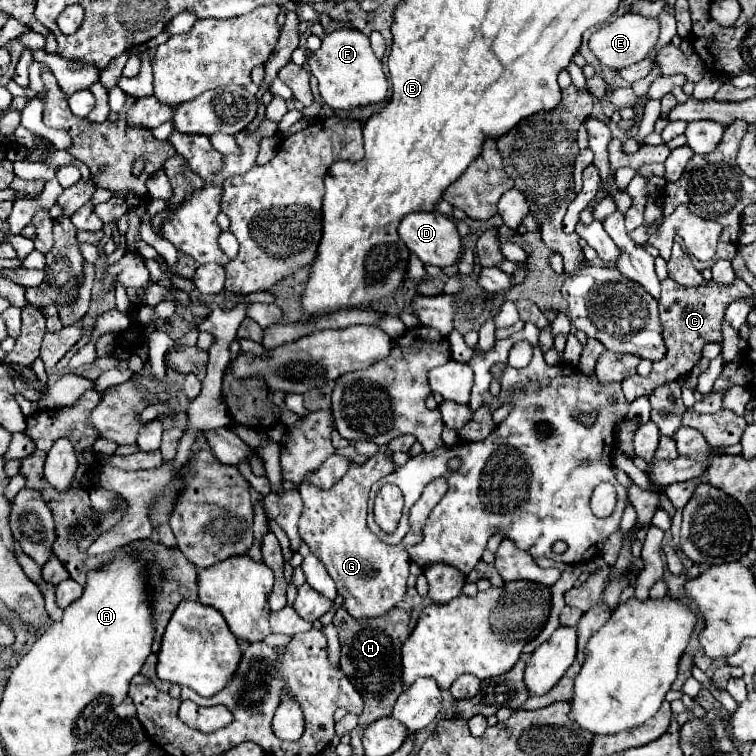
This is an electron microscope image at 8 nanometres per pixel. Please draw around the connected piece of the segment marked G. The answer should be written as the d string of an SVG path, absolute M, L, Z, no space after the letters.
M376 453L364 465L352 463L344 477L328 491L320 491L312 485L300 485L304 501L304 511L298 523L300 537L310 545L312 553L324 561L338 593L344 597L344 609L356 619L388 613L404 599L406 593L406 579L410 575L406 549L384 545L366 525L370 487L392 471L390 455L386 457L384 453Z

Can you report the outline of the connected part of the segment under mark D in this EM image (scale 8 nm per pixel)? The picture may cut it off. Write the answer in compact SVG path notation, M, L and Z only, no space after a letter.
M440 211L432 213L412 213L406 217L398 227L400 239L408 245L408 249L418 255L418 259L424 265L436 265L436 267L450 267L456 265L464 253L464 245L460 239L460 233L456 229L456 223L442 215Z

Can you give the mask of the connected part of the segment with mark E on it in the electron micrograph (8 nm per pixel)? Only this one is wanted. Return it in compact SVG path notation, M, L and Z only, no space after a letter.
M626 13L618 19L614 19L612 23L604 25L602 29L594 31L590 37L590 51L594 53L594 57L604 65L610 67L614 71L620 71L628 65L634 65L642 59L646 59L646 55L650 53L650 49L656 45L658 39L658 19L646 19L634 13Z

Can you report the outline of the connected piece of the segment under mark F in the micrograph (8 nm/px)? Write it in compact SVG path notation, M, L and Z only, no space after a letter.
M336 29L322 39L322 47L308 57L310 71L318 79L322 101L334 111L352 111L366 105L382 105L386 101L388 83L382 63L376 59L370 41L354 29Z

